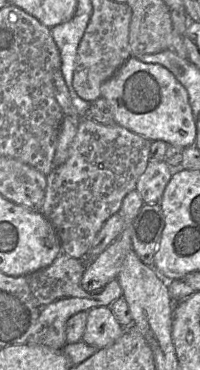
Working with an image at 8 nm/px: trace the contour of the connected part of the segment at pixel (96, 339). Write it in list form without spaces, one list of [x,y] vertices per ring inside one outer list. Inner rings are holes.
[[[96,307],[88,310],[83,342],[102,349],[112,345],[125,331],[116,320],[110,307]]]

